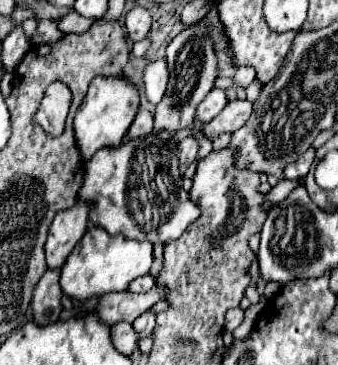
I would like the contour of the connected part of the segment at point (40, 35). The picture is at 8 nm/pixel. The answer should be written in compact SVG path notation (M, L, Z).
M41 19L37 25L37 37L35 37L35 45L51 45L57 43L65 33L59 29L59 21L57 19Z

